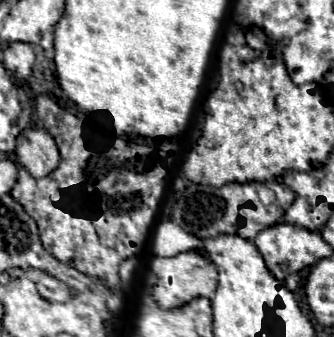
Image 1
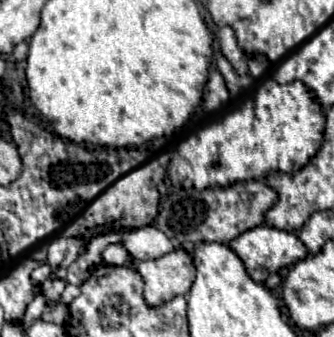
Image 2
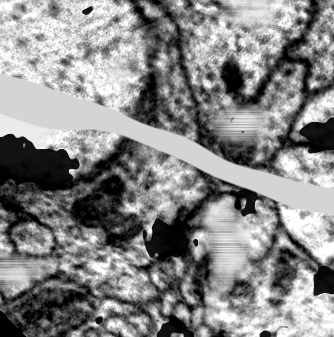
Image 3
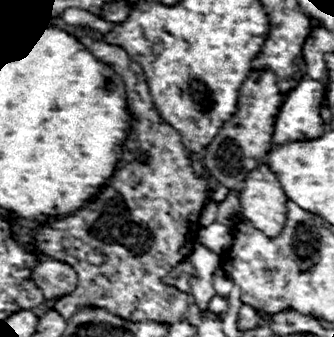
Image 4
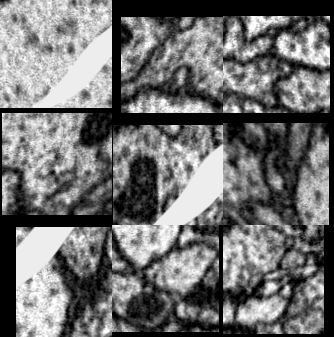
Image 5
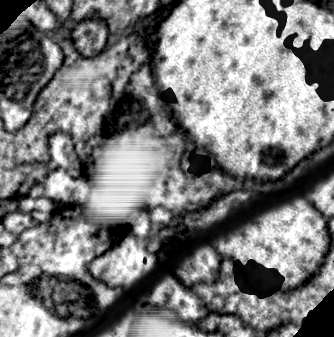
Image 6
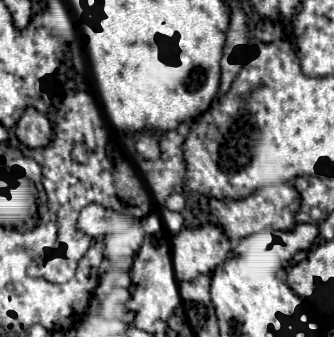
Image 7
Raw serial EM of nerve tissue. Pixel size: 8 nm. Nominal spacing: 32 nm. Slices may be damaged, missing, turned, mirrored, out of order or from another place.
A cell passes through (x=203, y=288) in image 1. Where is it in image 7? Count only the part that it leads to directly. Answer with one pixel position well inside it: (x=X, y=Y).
(x=199, y=250)

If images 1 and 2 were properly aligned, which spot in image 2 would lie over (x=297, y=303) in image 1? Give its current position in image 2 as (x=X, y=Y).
(x=276, y=309)

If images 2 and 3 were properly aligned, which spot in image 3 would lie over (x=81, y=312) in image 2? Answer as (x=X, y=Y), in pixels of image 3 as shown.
(x=218, y=323)

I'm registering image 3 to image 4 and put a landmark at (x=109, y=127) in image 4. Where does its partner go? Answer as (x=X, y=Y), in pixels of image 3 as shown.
(x=132, y=84)

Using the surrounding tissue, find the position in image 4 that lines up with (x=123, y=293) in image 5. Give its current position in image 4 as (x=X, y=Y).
(x=247, y=138)

